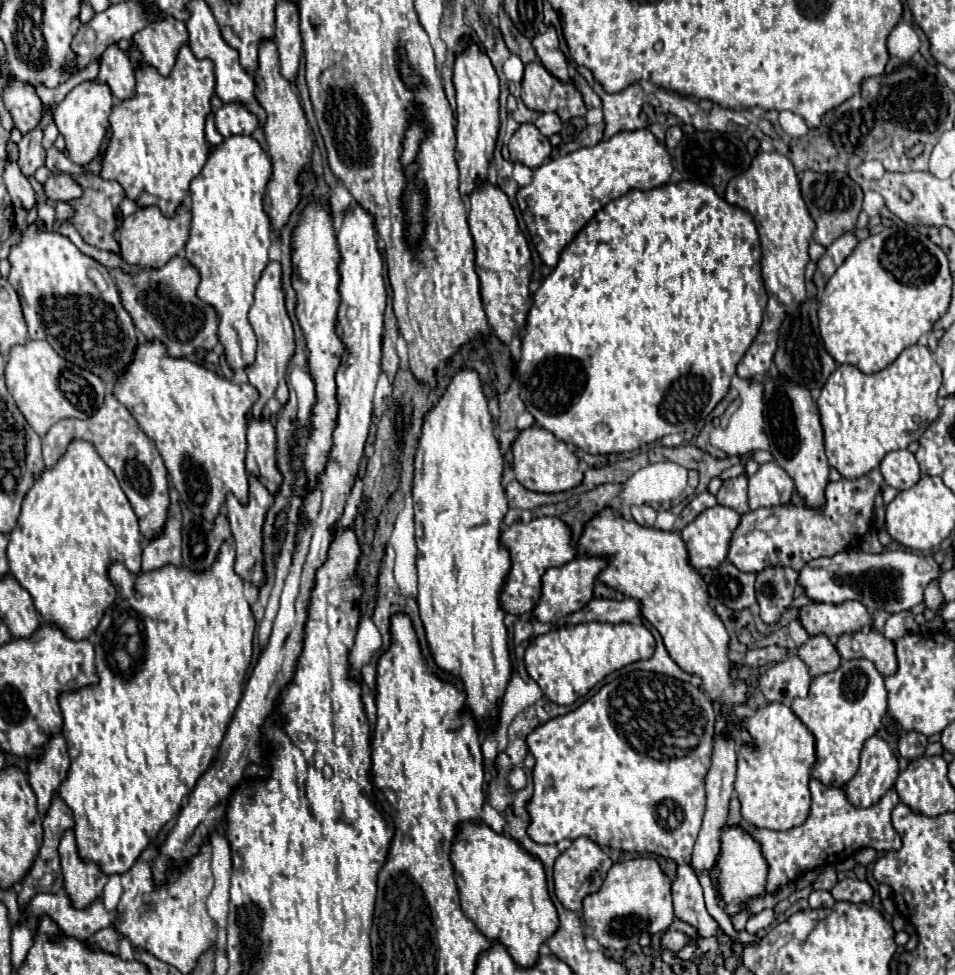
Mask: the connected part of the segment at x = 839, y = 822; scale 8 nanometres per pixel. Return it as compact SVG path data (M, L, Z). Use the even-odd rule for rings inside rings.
M814 777L810 779L808 787L812 795L812 805L810 805L808 819L802 825L792 827L790 831L784 831L784 833L762 829L756 825L744 825L746 833L758 841L762 855L768 863L768 875L766 875L766 887L764 887L766 893L772 893L776 887L800 879L804 873L816 867L836 865L852 857L856 851L864 847L872 847L876 851L896 851L902 845L900 835L896 833L890 821L892 809L900 803L894 789L890 789L880 799L880 803L868 809L860 809L846 799L846 793L842 789L826 787Z

